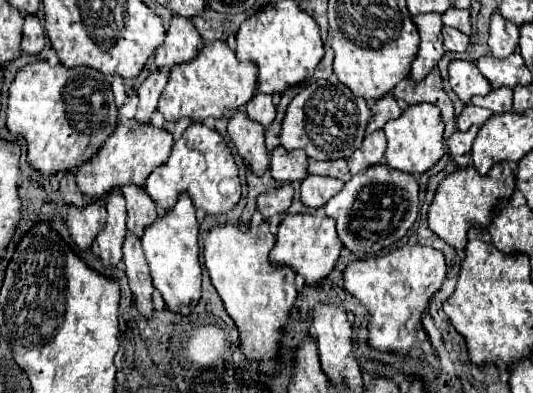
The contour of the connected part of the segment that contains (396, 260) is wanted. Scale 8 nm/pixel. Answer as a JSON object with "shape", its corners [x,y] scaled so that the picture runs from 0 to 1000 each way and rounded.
{"shape":[[[754,623],[705,654],[668,659],[645,684],[645,730],[683,771],[698,802],[690,873],[717,893],[739,893],[747,903],[795,908],[795,888],[780,868],[788,812],[803,786],[803,766],[826,735],[837,705],[833,644],[795,623]]]}

